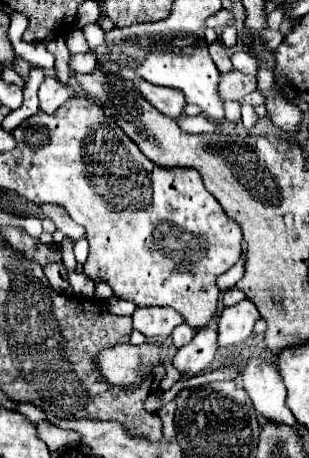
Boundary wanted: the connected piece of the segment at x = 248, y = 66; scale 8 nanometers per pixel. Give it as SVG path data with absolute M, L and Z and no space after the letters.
M236 51L236 53L232 55L232 63L234 63L234 67L236 67L238 71L242 71L242 73L246 73L246 75L258 75L258 71L260 71L260 65L258 65L256 57L248 55L246 51Z

